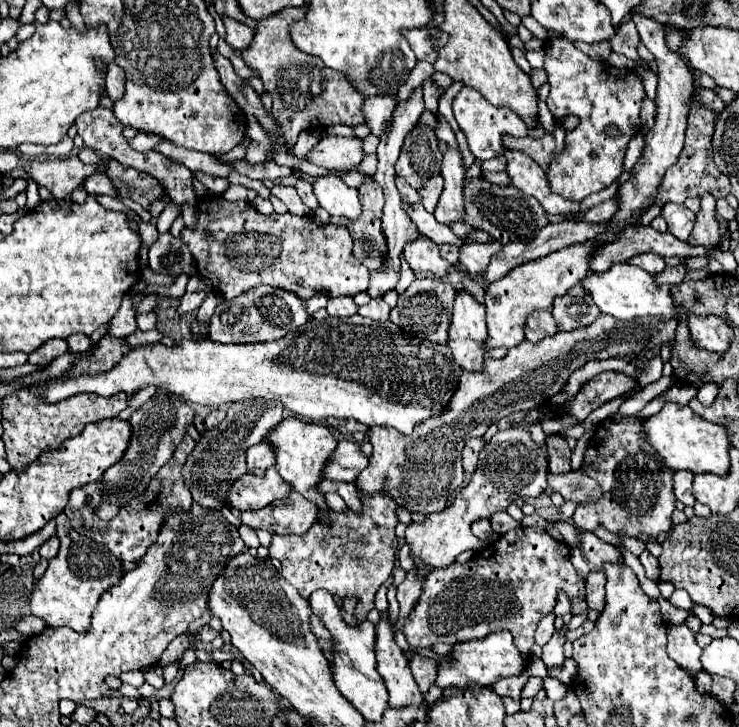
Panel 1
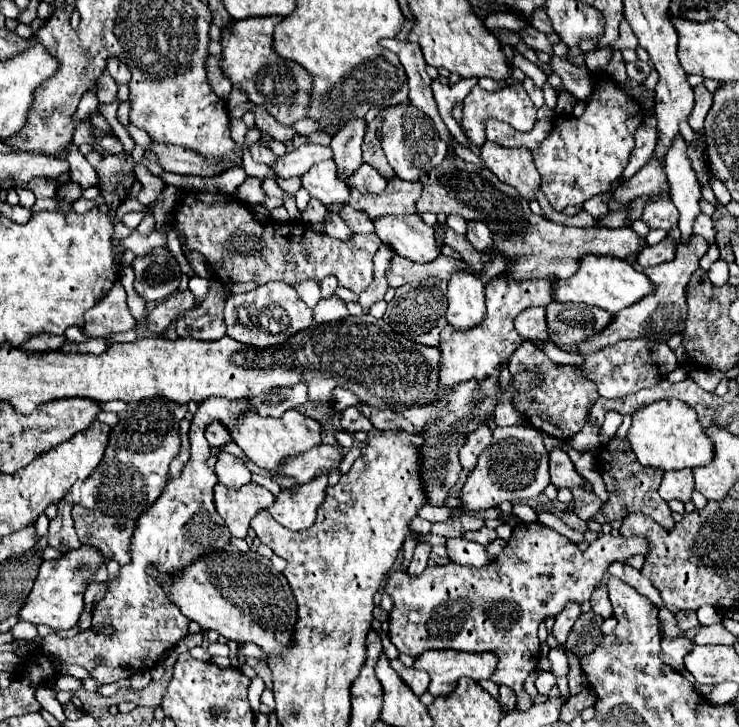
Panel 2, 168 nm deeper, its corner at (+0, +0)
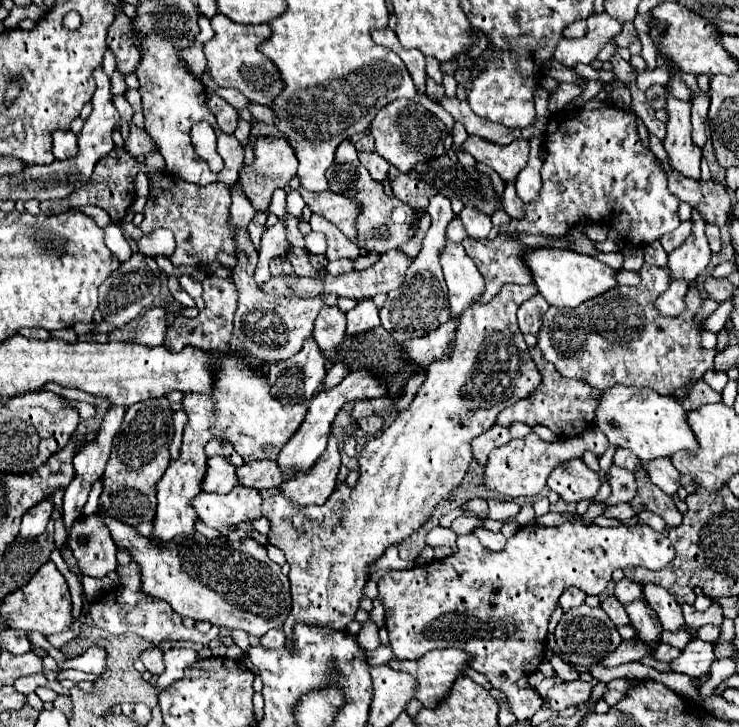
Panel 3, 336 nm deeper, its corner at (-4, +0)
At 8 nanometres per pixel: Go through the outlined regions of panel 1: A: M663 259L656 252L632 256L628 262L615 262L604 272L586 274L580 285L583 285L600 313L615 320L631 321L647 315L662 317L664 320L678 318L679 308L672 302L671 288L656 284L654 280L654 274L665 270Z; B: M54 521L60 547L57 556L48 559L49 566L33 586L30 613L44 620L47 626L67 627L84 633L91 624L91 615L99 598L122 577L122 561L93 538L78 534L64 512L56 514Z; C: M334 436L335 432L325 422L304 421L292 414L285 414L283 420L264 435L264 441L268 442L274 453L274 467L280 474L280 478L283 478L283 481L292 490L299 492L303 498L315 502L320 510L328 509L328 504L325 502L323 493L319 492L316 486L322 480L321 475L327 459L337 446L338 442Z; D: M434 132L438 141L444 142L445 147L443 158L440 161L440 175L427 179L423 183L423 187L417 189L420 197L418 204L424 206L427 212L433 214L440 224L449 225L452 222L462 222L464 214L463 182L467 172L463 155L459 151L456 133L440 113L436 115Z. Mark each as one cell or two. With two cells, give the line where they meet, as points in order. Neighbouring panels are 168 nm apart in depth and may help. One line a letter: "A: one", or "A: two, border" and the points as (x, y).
A: two, border (627, 262), (640, 268), (653, 275)
B: one
C: one
D: two, border (439, 176), (442, 178), (443, 188), (436, 201), (433, 213)

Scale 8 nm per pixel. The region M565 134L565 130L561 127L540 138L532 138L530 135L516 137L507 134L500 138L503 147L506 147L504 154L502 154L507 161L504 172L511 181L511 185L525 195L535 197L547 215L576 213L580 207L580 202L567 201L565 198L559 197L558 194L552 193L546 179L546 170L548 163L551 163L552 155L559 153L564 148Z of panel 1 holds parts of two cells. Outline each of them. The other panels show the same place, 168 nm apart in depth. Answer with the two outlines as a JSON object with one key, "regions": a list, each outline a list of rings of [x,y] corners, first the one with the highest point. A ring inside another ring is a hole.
{"regions":[[[[561,127],[554,129],[551,134],[546,133],[540,138],[532,138],[530,135],[516,137],[504,134],[500,141],[506,149],[518,150],[532,158],[532,161],[537,162],[543,171],[546,171],[548,163],[551,163],[552,155],[563,150],[565,134],[565,130]]],[[[505,149],[507,161],[506,176],[520,192],[535,197],[547,215],[576,213],[579,211],[580,202],[567,201],[558,194],[552,193],[543,171],[532,158],[520,153],[518,150]]]]}

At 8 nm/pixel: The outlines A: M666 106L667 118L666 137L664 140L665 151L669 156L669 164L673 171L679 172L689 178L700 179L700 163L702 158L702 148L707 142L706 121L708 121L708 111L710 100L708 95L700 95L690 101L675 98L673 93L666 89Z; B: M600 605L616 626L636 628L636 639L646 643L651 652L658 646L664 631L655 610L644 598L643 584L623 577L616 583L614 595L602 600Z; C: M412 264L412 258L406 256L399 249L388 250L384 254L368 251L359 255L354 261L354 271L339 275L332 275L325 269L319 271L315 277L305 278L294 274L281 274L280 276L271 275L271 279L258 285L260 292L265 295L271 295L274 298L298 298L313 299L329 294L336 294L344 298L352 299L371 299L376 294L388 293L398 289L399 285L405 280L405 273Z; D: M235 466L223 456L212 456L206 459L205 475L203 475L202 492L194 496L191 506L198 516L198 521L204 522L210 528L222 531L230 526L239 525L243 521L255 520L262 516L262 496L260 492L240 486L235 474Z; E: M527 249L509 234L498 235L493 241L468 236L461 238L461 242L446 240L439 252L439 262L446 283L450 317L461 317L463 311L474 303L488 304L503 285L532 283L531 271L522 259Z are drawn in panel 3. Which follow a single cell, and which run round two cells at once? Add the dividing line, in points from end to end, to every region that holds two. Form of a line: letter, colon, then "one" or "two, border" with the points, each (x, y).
A: two, border (691, 100), (689, 118), (691, 122), (691, 139), (701, 148)
B: two, border (614, 595), (626, 611), (630, 624)
C: two, border (380, 255), (372, 265), (354, 270)
D: two, border (238, 485), (226, 493), (202, 492)
E: two, border (461, 242), (466, 254), (474, 263), (484, 281), (484, 290), (475, 300), (476, 302)

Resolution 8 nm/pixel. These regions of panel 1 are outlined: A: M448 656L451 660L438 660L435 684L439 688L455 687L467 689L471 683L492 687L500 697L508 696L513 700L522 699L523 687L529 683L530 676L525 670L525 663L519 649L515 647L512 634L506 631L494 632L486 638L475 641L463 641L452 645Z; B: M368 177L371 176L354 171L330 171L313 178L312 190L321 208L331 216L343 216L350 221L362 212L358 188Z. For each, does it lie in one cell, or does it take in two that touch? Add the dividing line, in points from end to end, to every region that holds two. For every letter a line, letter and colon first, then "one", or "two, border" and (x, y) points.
A: two, border (524, 672), (503, 677), (492, 687)
B: two, border (329, 173), (338, 175), (348, 185), (357, 190)

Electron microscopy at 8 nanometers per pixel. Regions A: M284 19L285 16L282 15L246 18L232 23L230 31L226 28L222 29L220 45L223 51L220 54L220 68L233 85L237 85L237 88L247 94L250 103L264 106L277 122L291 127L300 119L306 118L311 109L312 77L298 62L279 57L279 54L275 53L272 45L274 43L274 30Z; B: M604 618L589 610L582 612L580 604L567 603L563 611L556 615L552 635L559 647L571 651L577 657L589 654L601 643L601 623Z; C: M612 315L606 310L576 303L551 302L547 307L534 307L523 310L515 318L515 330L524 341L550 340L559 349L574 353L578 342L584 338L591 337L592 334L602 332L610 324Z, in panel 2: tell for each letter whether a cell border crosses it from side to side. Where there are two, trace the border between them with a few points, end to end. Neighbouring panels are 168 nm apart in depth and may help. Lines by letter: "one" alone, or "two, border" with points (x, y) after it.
A: one
B: two, border (582, 612), (571, 626), (562, 646)
C: two, border (546, 307), (545, 318), (549, 339)

